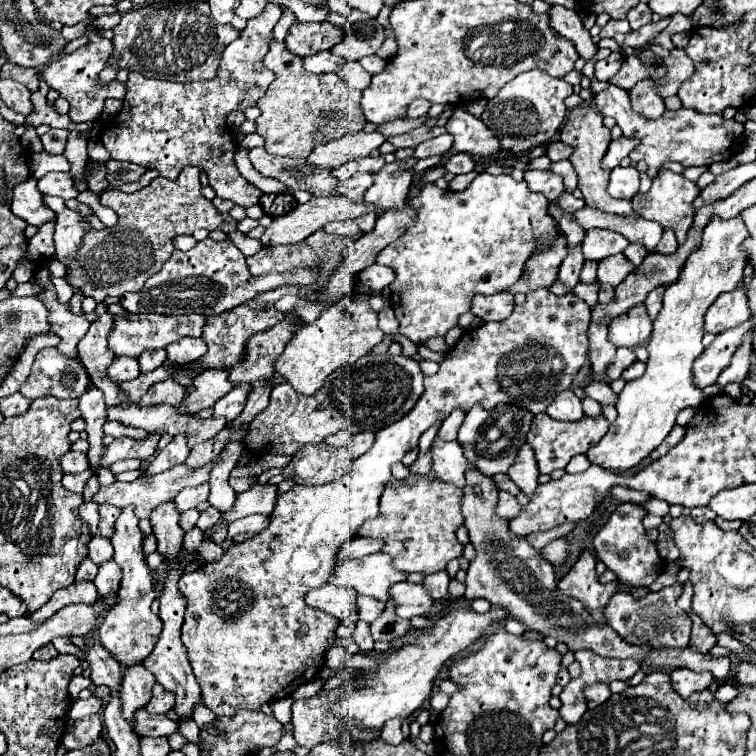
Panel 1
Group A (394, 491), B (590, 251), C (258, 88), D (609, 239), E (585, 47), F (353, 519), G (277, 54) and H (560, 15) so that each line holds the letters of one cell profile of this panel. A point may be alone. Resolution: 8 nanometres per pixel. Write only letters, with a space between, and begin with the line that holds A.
A
B D
C
E H
F
G

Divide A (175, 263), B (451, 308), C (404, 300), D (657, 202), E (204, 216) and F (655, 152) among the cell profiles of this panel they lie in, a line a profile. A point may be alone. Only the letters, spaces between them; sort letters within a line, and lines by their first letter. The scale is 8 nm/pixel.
A
B C
D
E
F

